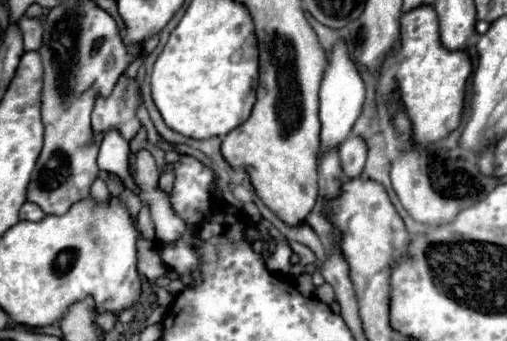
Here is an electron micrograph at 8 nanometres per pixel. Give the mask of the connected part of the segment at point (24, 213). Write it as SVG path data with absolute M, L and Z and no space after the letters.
M26 201L20 209L20 219L22 221L40 221L42 217L44 217L44 211L32 201Z

